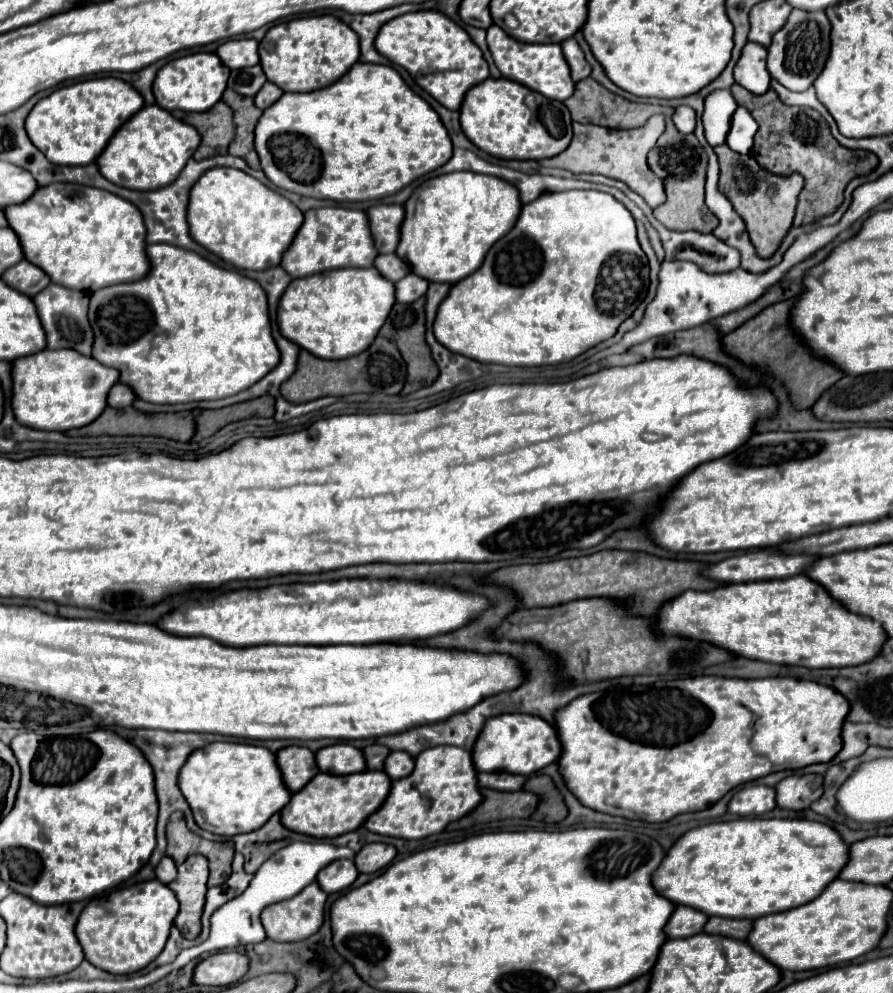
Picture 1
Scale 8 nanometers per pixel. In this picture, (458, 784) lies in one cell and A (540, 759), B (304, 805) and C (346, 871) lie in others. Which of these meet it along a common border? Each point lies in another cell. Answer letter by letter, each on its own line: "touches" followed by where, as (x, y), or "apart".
A: touches (473, 762)
B: touches (381, 804)
C: apart

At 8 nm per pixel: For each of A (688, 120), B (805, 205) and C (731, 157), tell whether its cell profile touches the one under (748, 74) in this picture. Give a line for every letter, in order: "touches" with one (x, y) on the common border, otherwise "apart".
A: apart
B: touches (751, 91)
C: apart

